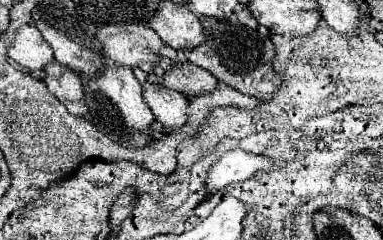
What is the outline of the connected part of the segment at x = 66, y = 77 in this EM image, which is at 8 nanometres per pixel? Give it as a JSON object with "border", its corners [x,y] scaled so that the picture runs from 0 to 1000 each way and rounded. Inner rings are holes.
{"border":[[[131,258],[115,283],[115,350],[125,375],[172,442],[183,475],[219,483],[225,475],[225,425],[214,408],[214,342],[193,292],[157,258]]]}

